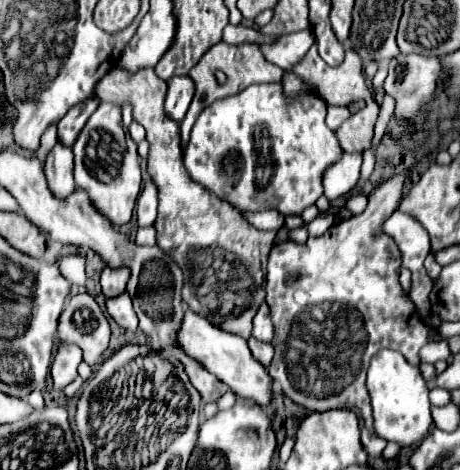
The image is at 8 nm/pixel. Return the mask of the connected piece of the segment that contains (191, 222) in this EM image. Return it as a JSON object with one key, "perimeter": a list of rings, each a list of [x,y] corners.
{"perimeter":[[[113,67],[113,71],[97,83],[95,95],[101,97],[101,101],[117,105],[129,101],[133,105],[133,119],[147,131],[147,141],[151,143],[147,171],[159,187],[159,215],[155,221],[157,245],[169,251],[173,261],[183,269],[183,301],[189,309],[207,317],[223,331],[249,339],[251,321],[259,303],[265,301],[263,263],[267,261],[277,231],[259,231],[251,227],[235,207],[215,197],[187,175],[183,167],[179,123],[169,119],[163,109],[167,83],[155,75],[153,67],[137,73]]]}

